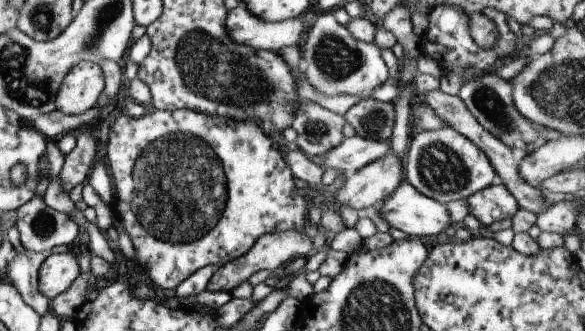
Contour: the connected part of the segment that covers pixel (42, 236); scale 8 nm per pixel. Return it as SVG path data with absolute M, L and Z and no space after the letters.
M40 195L16 211L16 228L26 251L48 252L56 246L71 246L80 227L62 212L50 208Z

